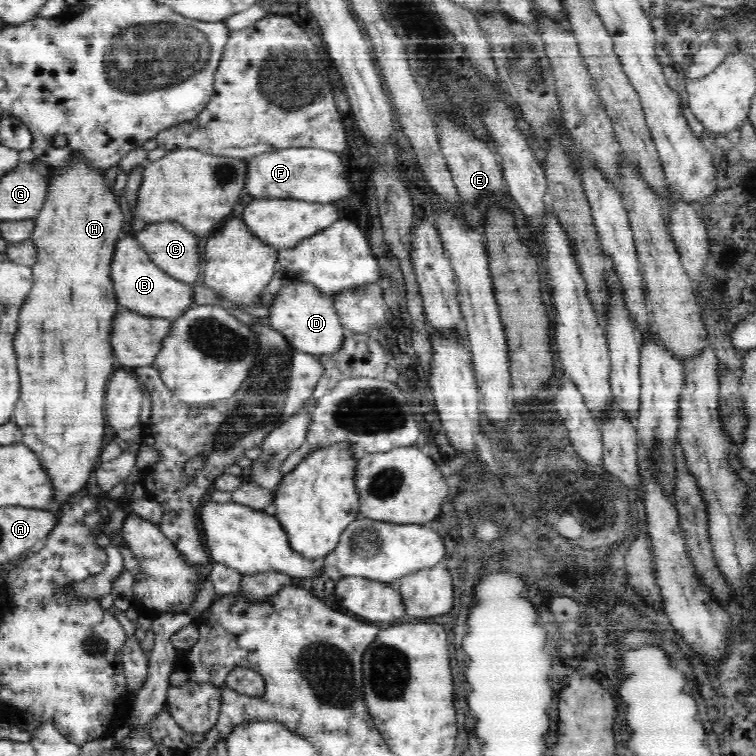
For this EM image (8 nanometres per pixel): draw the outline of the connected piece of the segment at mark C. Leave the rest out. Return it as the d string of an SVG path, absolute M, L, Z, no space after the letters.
M170 222L150 224L146 225L142 231L139 231L135 239L145 254L148 255L150 262L168 276L185 283L198 282L200 264L202 264L198 237L190 234L185 228L180 228L178 224L170 224Z

